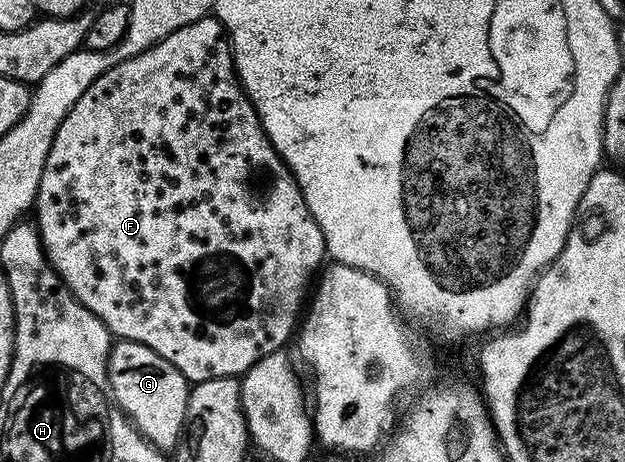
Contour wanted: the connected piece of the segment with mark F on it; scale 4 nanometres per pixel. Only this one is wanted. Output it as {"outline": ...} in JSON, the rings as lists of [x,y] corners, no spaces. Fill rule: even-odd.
{"outline":[[[205,17],[190,25],[182,25],[182,29],[174,29],[174,33],[170,33],[170,37],[166,37],[162,42],[156,43],[150,49],[146,49],[134,57],[122,60],[106,73],[102,73],[102,77],[98,77],[98,81],[94,81],[94,85],[90,85],[90,89],[86,89],[86,93],[82,93],[82,97],[78,97],[74,109],[70,109],[70,113],[66,113],[62,125],[58,125],[58,129],[54,133],[54,141],[50,145],[46,165],[42,169],[42,181],[38,185],[38,193],[34,204],[35,211],[34,226],[40,232],[40,244],[44,246],[44,253],[48,256],[48,262],[51,263],[61,281],[64,282],[64,286],[72,290],[72,296],[83,307],[90,309],[90,313],[94,313],[94,317],[101,319],[117,340],[129,339],[154,349],[154,353],[158,353],[158,357],[170,361],[170,365],[174,365],[174,369],[178,369],[178,373],[186,376],[189,384],[210,381],[214,377],[243,376],[244,372],[249,371],[262,357],[281,350],[285,346],[284,342],[291,335],[293,338],[294,332],[297,330],[298,320],[301,318],[302,308],[305,306],[306,296],[310,291],[310,284],[317,272],[321,270],[322,264],[325,262],[323,259],[326,259],[322,229],[314,221],[314,217],[302,197],[298,181],[292,176],[292,170],[284,164],[284,160],[272,148],[272,142],[268,139],[268,134],[264,132],[264,127],[260,124],[260,116],[256,114],[256,110],[252,108],[252,102],[248,100],[248,95],[244,92],[244,88],[240,86],[240,80],[237,79],[234,70],[232,45],[228,42],[228,32],[225,31],[219,19],[215,17]]]}

